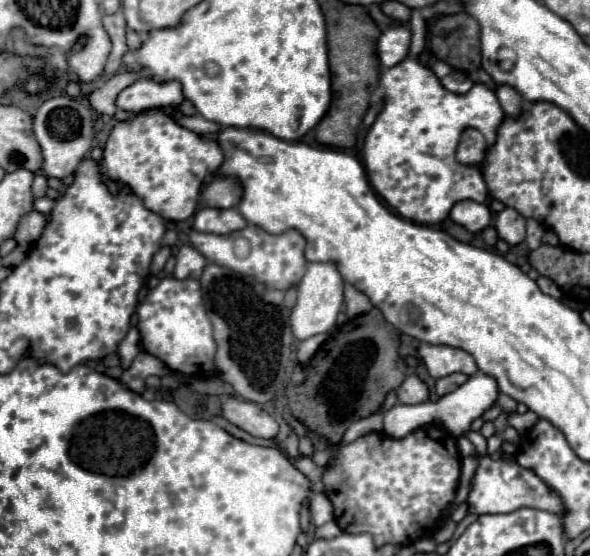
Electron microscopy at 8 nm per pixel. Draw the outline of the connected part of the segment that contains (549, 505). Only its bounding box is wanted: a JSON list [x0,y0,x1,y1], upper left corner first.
[468,455,566,515]

